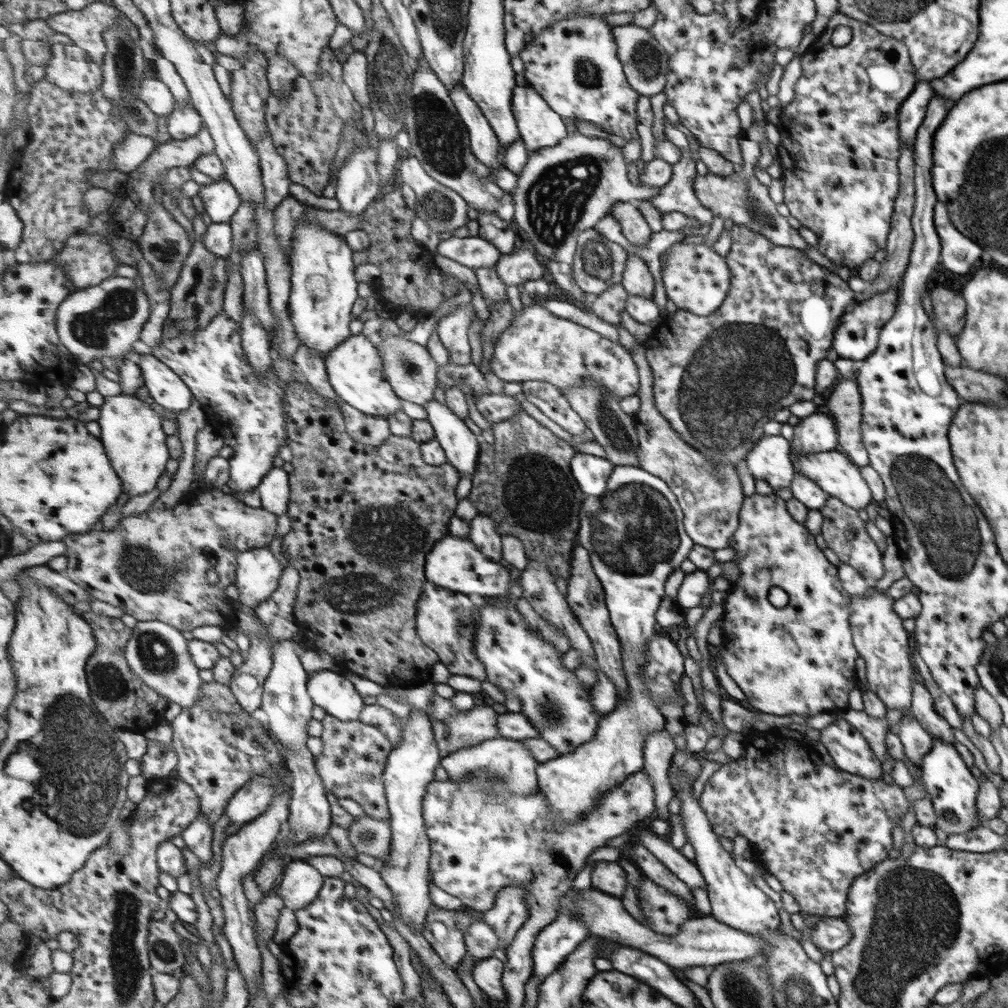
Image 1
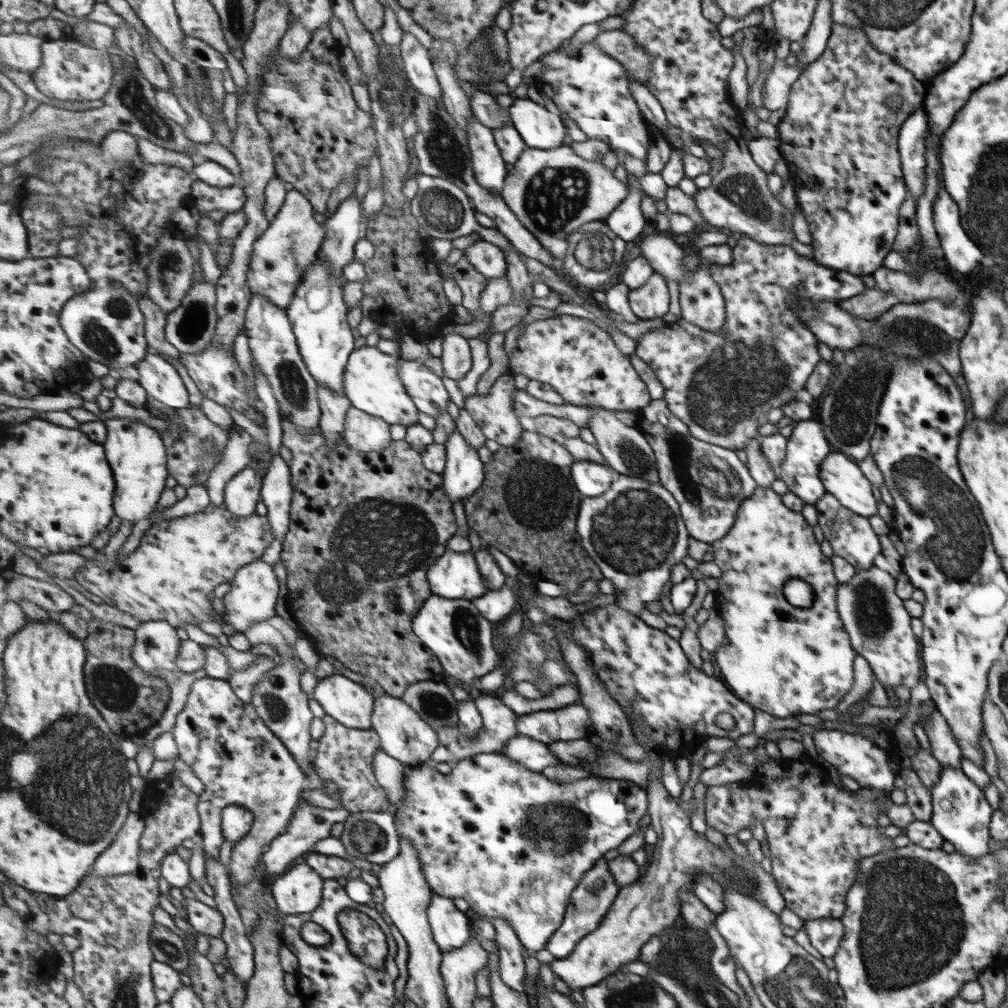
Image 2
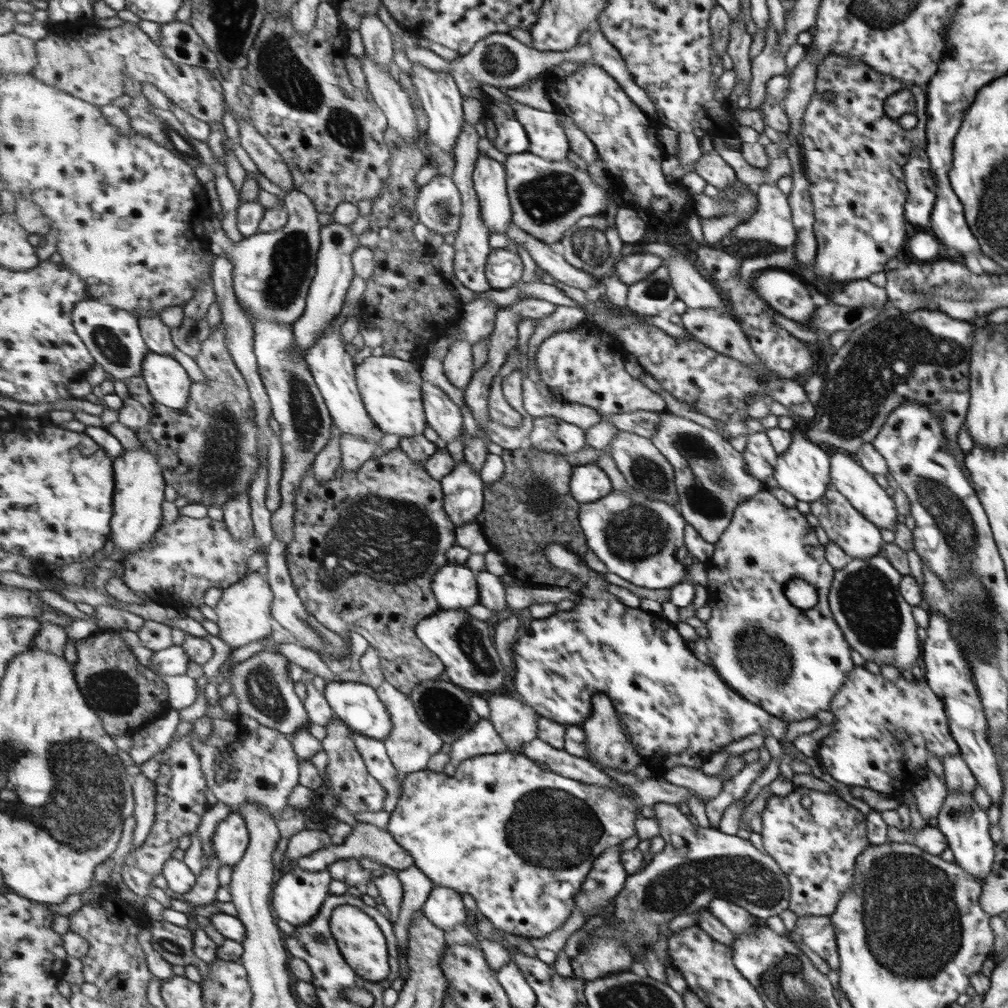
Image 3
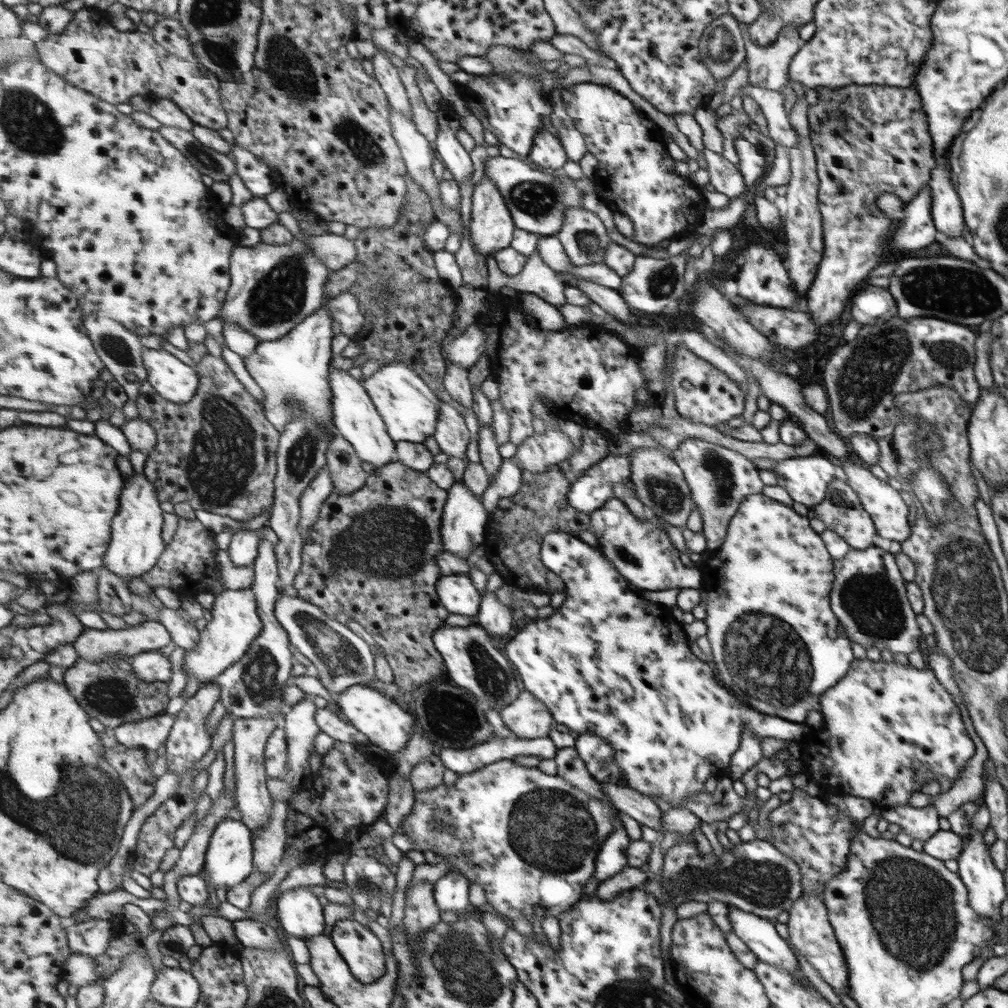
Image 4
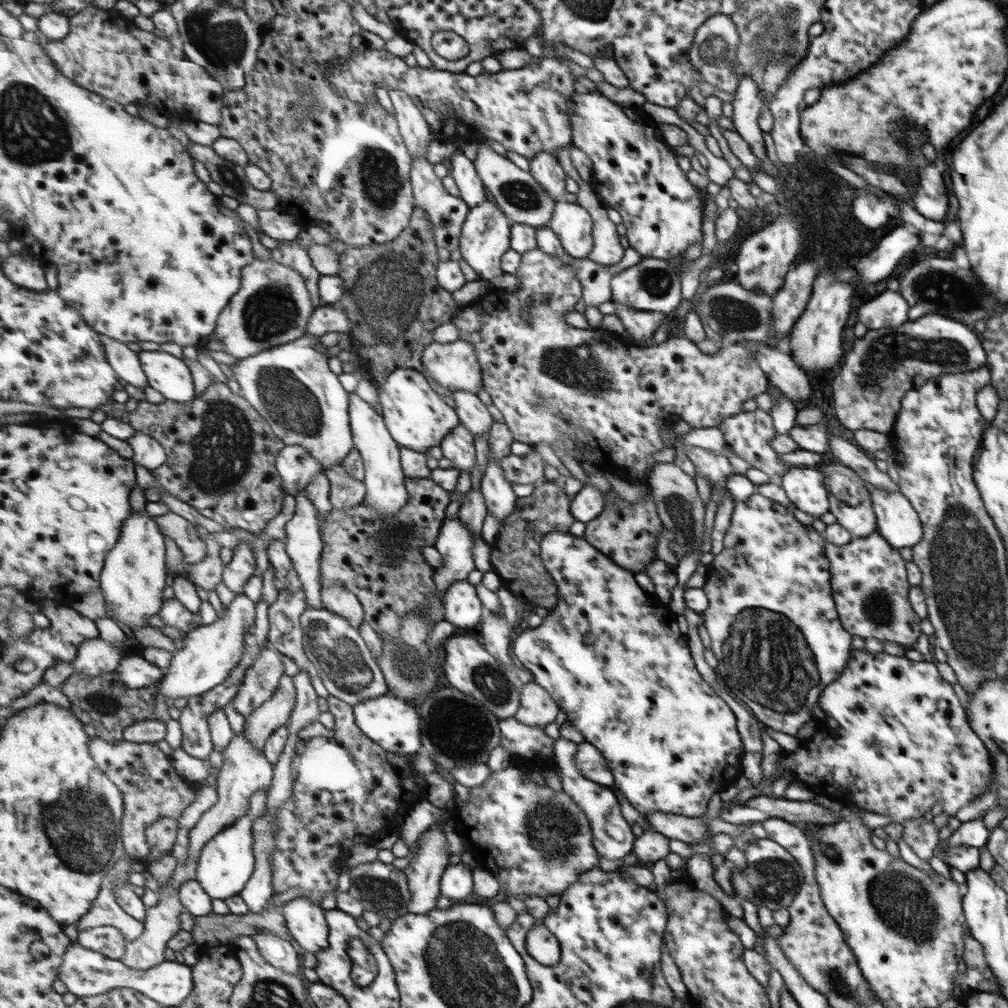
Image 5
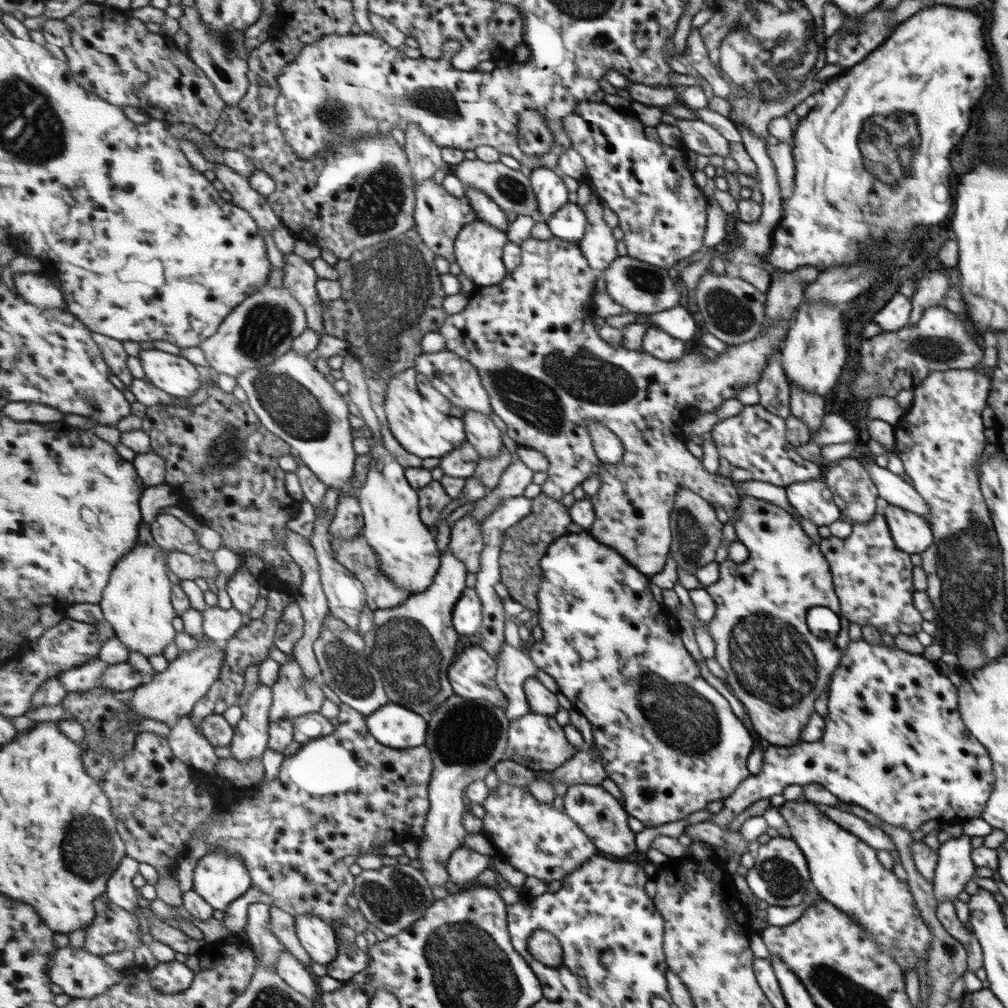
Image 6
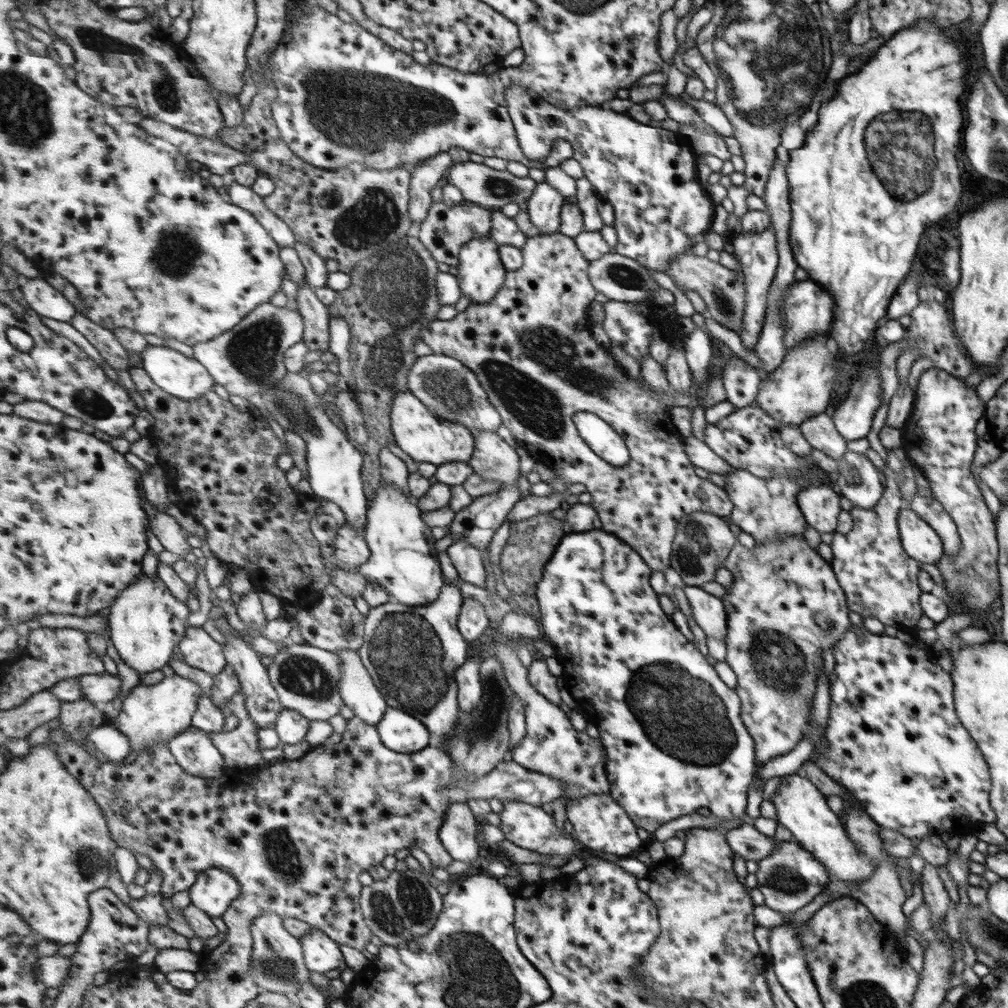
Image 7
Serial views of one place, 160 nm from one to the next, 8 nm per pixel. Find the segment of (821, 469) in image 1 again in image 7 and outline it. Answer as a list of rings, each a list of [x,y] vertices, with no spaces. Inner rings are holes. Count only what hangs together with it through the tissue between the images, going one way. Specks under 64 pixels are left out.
[[[904,509],[899,513],[897,522],[906,553],[920,564],[935,565],[943,555],[938,533],[911,510]]]

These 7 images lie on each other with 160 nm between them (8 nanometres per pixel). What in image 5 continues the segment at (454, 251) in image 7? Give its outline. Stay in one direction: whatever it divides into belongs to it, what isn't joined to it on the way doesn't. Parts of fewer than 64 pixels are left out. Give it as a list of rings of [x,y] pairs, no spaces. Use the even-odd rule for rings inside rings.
[[[413,156],[413,159],[414,165],[412,166],[410,177],[412,186],[414,187],[416,206],[421,206],[424,210],[427,210],[426,213],[431,221],[431,226],[433,226],[434,237],[436,238],[438,247],[447,249],[449,252],[460,249],[463,225],[472,208],[459,196],[453,196],[445,188],[444,179],[436,173],[434,164],[431,164],[431,162],[428,162],[427,159],[422,156],[418,156],[418,158],[414,158]]]

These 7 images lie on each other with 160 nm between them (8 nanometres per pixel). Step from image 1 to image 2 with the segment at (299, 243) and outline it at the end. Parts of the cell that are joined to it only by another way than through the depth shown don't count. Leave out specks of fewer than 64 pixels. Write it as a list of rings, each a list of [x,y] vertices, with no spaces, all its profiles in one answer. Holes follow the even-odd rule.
[[[317,258],[307,271],[287,312],[294,326],[300,353],[320,386],[328,386],[342,396],[346,394],[346,368],[355,348],[355,336],[348,320],[350,309],[345,304],[343,286],[346,280],[336,276],[324,260]]]

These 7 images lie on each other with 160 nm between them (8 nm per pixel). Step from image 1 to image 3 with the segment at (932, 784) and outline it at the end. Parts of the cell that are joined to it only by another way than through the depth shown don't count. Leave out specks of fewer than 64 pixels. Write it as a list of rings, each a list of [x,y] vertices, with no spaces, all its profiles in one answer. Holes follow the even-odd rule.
[[[947,792],[939,807],[937,818],[937,830],[947,841],[948,848],[954,856],[954,862],[958,863],[963,870],[969,871],[978,878],[978,882],[983,885],[986,876],[991,872],[993,862],[993,842],[987,836],[987,814],[971,797],[971,794],[964,792]]]

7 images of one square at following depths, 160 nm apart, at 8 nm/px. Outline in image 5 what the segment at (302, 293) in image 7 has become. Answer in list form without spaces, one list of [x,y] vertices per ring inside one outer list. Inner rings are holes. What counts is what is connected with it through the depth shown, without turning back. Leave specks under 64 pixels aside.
[[[277,240],[277,242],[280,245],[272,250],[273,260],[298,270],[299,274],[306,278],[306,285],[309,287],[310,293],[313,294],[315,306],[321,307],[324,304],[319,284],[322,274],[315,268],[308,251],[305,252],[294,240]]]

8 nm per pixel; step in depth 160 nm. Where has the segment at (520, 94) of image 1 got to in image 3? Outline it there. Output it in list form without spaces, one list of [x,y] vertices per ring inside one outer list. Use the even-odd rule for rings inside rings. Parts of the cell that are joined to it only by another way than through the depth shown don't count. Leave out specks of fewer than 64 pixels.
[[[482,84],[480,93],[493,101],[503,100],[515,108],[517,118],[528,132],[529,149],[533,154],[557,162],[567,160],[569,156],[569,138],[561,127],[557,112],[543,112],[511,99],[503,89],[489,84]]]

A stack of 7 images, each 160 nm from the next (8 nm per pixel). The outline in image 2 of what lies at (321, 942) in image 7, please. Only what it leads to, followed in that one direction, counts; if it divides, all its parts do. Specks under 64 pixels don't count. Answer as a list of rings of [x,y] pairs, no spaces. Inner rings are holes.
[[[302,863],[291,867],[271,885],[270,898],[284,917],[311,913],[322,904],[324,878]]]

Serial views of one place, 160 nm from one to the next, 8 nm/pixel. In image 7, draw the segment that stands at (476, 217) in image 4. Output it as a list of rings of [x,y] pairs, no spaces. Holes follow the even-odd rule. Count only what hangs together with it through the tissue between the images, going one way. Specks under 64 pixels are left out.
[[[491,235],[486,238],[474,238],[465,244],[465,247],[461,248],[457,269],[456,277],[462,293],[468,296],[472,303],[483,304],[493,301],[502,286],[506,284],[508,270],[502,261],[501,248]]]

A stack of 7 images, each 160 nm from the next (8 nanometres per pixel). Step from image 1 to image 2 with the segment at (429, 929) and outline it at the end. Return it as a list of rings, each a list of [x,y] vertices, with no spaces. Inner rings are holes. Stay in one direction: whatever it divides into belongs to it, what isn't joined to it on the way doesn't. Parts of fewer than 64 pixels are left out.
[[[434,893],[429,916],[435,941],[445,955],[463,948],[471,940],[471,922],[454,899]]]

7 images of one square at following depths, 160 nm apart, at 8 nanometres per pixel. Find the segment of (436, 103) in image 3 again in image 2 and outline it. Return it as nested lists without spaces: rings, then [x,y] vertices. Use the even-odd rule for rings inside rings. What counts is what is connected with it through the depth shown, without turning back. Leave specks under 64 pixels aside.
[[[403,32],[401,42],[401,59],[407,73],[407,78],[421,95],[443,98],[443,87],[439,82],[432,50],[427,49],[413,33]]]

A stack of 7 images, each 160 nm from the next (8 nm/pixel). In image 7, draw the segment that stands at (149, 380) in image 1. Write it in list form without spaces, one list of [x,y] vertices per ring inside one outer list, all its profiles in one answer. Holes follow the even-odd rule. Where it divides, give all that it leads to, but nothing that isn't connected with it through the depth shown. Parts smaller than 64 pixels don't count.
[[[148,345],[141,353],[142,367],[149,373],[149,376],[165,392],[172,394],[173,397],[183,398],[186,401],[192,401],[213,389],[214,378],[210,371],[196,357],[190,357],[174,348],[165,346]]]

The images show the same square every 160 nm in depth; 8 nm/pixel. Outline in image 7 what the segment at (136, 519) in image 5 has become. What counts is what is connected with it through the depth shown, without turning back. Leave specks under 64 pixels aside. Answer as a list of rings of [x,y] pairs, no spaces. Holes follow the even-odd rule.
[[[145,571],[110,609],[107,620],[112,644],[120,658],[137,674],[155,672],[169,664],[173,654],[178,653],[178,644],[186,637],[187,620],[192,613],[190,606],[175,598],[159,576],[153,579]]]

